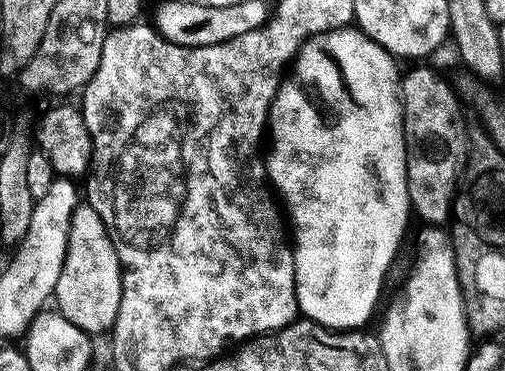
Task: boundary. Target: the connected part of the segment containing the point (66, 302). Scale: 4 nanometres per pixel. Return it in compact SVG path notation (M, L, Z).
M87 204L78 205L71 220L67 256L59 272L56 309L90 336L98 336L104 330L105 333L112 331L119 316L122 277L123 267L117 255L117 245L111 240L99 212Z

